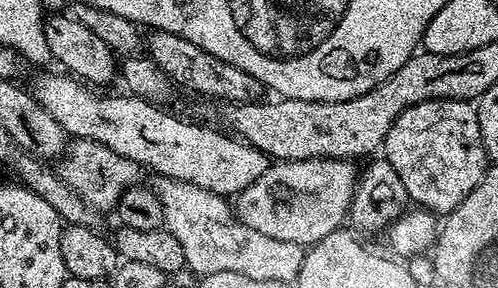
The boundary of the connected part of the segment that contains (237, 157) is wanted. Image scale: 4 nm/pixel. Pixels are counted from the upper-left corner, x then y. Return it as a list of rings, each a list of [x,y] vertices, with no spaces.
[[[66,72],[58,73],[37,79],[30,92],[37,104],[41,104],[72,139],[84,138],[105,144],[105,148],[111,148],[117,156],[133,160],[144,171],[152,170],[159,178],[197,184],[197,188],[224,196],[238,196],[267,170],[267,155],[230,133],[221,134],[209,126],[186,122],[163,110],[167,108],[162,105],[136,98],[130,92],[124,93],[124,98],[98,98],[90,85]]]

